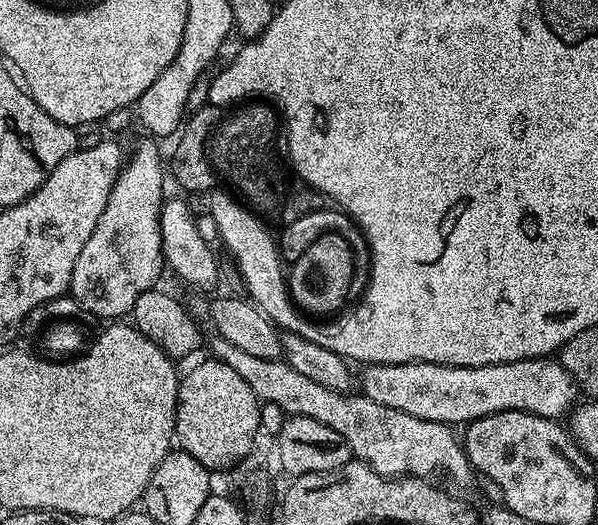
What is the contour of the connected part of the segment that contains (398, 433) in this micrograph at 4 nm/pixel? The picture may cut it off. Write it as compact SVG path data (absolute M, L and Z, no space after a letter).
M218 337L212 339L210 354L234 369L249 388L253 389L260 401L280 407L284 416L313 417L313 421L329 425L329 429L341 433L343 440L351 447L352 456L358 462L368 463L384 477L435 477L431 475L444 471L457 486L470 485L473 468L460 440L457 435L455 439L451 432L454 430L448 424L409 417L409 413L401 413L401 409L377 405L377 401L368 399L362 393L343 394L334 391L325 385L319 385L302 373L297 373L297 370L291 368L282 358L253 357L245 353L245 349L229 345L229 341Z

